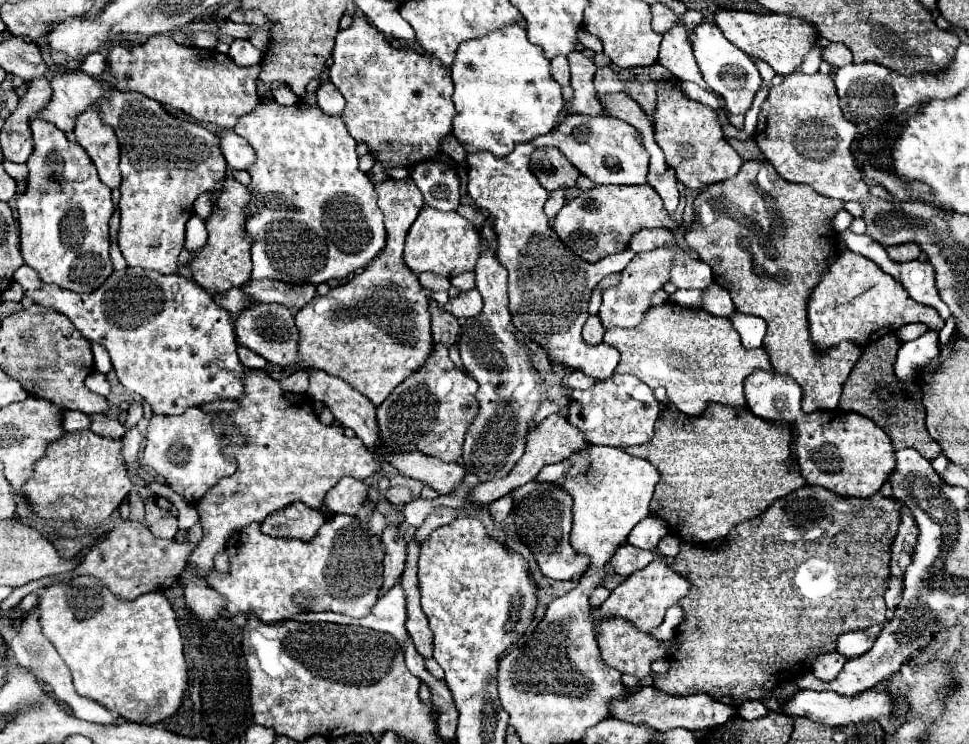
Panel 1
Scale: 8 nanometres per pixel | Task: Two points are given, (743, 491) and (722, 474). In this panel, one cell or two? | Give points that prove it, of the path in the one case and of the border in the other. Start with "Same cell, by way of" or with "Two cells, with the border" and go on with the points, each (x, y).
Same cell, by way of (735, 480)

